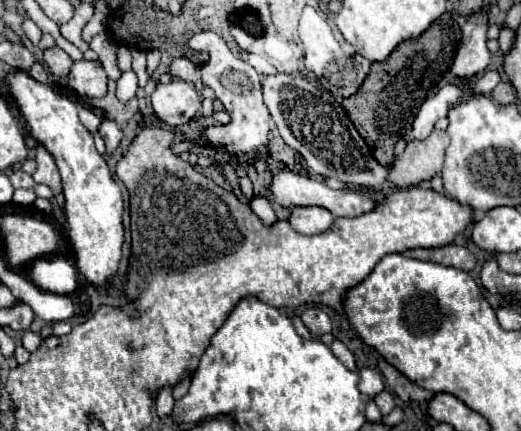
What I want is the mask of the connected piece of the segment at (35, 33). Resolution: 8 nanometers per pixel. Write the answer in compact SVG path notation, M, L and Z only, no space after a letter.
M25 18L21 28L23 28L23 34L33 42L33 46L37 46L37 44L39 44L39 40L41 40L41 30L39 30L39 26L37 26L33 20Z

